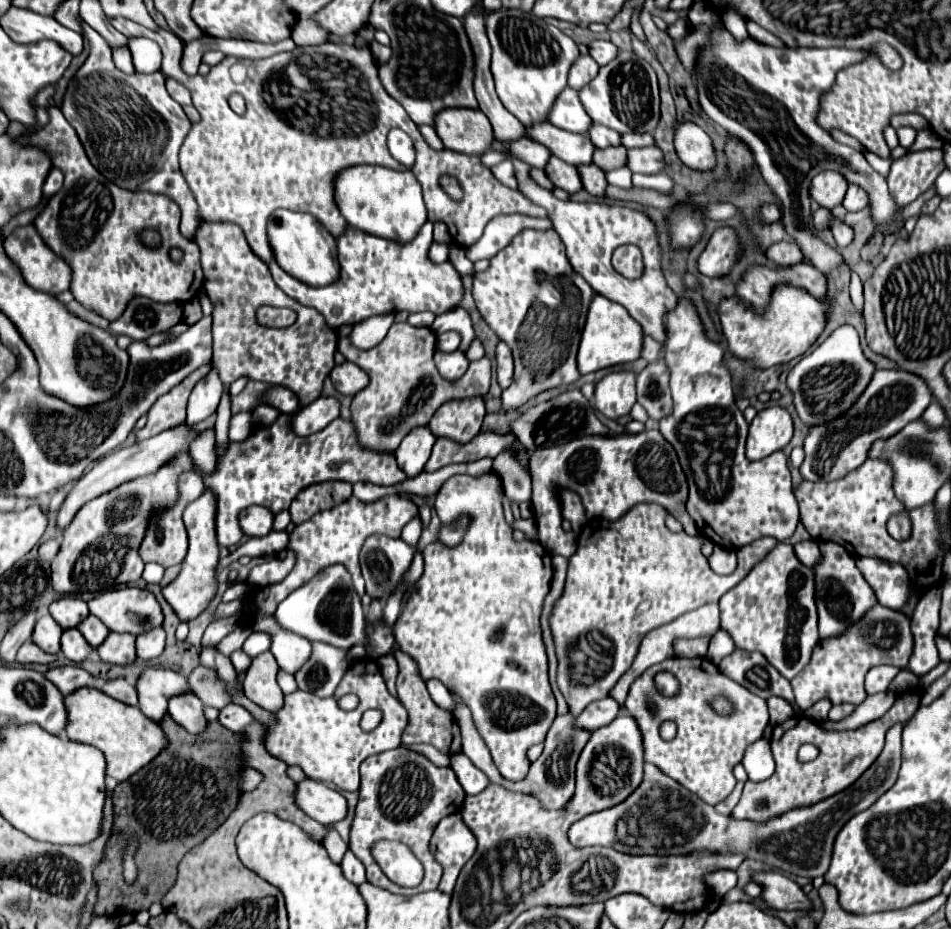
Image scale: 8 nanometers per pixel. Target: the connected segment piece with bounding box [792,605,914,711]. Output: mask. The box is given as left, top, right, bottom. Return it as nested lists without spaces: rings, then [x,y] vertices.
[[[874,605],[862,615],[860,621],[850,625],[844,633],[820,639],[812,651],[810,663],[802,669],[798,677],[792,679],[792,689],[796,695],[798,707],[804,711],[820,699],[830,699],[832,705],[852,703],[860,705],[867,697],[864,688],[864,675],[876,665],[898,665],[906,667],[910,659],[914,639],[910,631],[910,619],[898,615],[898,611]]]

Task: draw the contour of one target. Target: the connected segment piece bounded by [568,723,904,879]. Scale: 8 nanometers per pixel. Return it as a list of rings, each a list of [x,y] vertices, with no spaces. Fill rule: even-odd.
[[[896,723],[886,733],[886,745],[882,753],[872,763],[872,767],[862,775],[862,779],[854,783],[854,787],[848,787],[846,791],[830,799],[824,799],[824,803],[816,803],[814,807],[806,807],[802,811],[788,811],[782,817],[774,817],[766,825],[736,821],[720,815],[712,805],[698,799],[680,783],[674,783],[674,779],[662,775],[658,767],[644,763],[642,783],[628,799],[610,809],[590,813],[586,819],[576,821],[568,831],[568,837],[574,847],[602,845],[634,855],[682,855],[698,849],[744,853],[748,859],[764,861],[770,867],[778,867],[784,873],[814,879],[826,873],[826,867],[830,865],[832,843],[840,827],[846,825],[846,821],[850,821],[850,817],[854,817],[856,813],[868,809],[882,793],[886,793],[896,783],[902,763],[902,729],[904,723]],[[630,819],[636,823],[636,829],[628,827]]]

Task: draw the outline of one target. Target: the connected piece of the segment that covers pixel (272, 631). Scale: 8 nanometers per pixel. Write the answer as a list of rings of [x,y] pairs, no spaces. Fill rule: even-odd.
[[[258,615],[250,627],[252,631],[270,635],[270,653],[274,653],[276,663],[286,673],[292,675],[292,671],[298,671],[298,667],[310,657],[310,641],[282,629],[274,615]]]

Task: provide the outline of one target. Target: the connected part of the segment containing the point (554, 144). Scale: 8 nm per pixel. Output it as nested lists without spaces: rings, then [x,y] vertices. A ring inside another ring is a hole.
[[[538,121],[538,123],[532,123],[530,127],[526,127],[526,137],[548,147],[548,151],[554,157],[558,157],[570,165],[578,167],[580,163],[592,163],[594,145],[590,143],[590,139],[586,139],[586,135],[576,135],[576,133],[558,129],[546,121],[542,121],[542,123]]]

